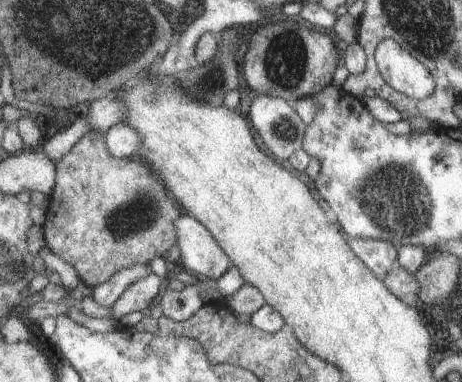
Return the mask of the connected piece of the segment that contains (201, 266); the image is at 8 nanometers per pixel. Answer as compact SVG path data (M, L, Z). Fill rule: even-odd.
M184 214L174 221L176 244L180 249L180 261L186 272L204 275L211 280L220 279L232 267L231 258L220 249L215 237L195 217Z

